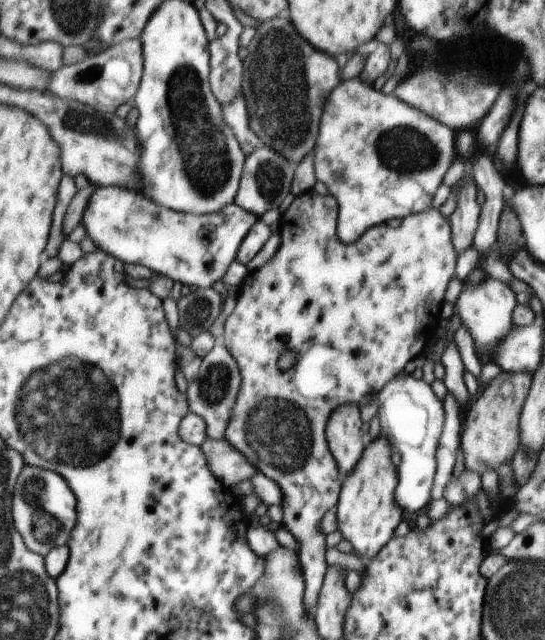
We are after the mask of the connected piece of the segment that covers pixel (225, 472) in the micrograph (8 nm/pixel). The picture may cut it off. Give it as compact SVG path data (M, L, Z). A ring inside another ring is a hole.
M224 439L207 440L202 442L201 448L211 475L226 488L239 481L251 480L256 473L255 467Z

